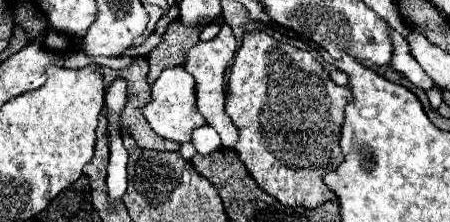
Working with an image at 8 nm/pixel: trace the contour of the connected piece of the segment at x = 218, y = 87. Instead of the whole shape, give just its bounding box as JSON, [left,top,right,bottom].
[184,22,238,148]

